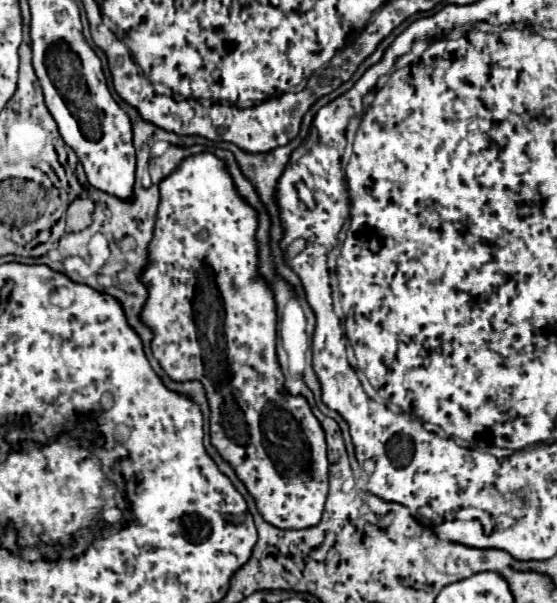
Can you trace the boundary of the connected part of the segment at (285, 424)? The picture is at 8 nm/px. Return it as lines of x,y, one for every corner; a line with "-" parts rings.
200,153
194,157
188,157
182,161
182,165
160,183
160,207
158,207
158,221
154,227
154,239
150,243
150,265
142,273
142,281
148,287
148,301
142,311
144,323
154,331
152,339
152,353
162,365
162,369
174,379
174,381
190,381
198,379
204,383
208,403
210,403
210,441
212,445
220,451
222,459
228,461
236,475
244,481
248,493
254,497
256,507
260,515
274,527
278,529
306,529
314,527
320,523
326,495
328,495
328,459
326,459
326,441
324,441
324,431
318,423
318,419
312,415
310,405
306,403
304,397
292,397
284,391
284,375
280,371
278,359
276,359
276,311
274,311
274,297
272,291
266,287
262,279
256,279
258,271
258,247
256,247
256,211
236,193
234,183
226,171
226,165
214,157
212,153

